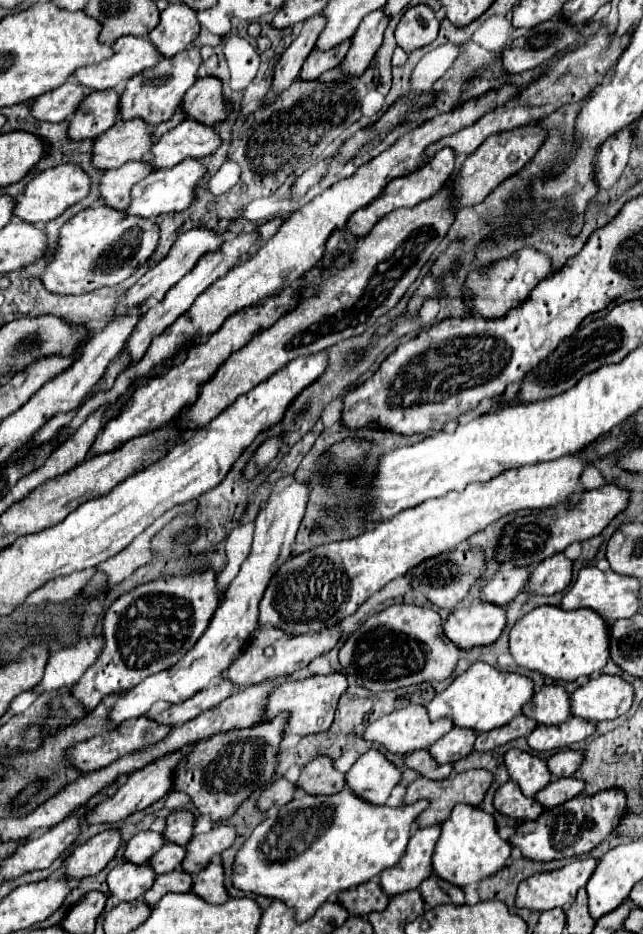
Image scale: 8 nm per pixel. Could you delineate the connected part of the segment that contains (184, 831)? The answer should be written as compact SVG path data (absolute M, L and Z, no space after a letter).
M172 812L166 818L166 826L162 830L162 836L166 842L186 846L188 840L192 838L192 828L194 828L194 816L190 812Z

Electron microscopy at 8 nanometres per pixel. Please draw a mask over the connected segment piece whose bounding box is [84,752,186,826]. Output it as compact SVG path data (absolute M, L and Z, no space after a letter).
M174 752L170 756L164 756L160 760L156 760L154 764L148 764L146 768L142 768L142 772L134 772L118 790L114 796L94 804L92 808L88 808L88 812L84 812L84 824L114 824L120 820L126 820L130 814L144 810L148 806L152 806L154 802L158 802L164 794L170 792L172 784L170 784L170 772L174 772L174 766L184 758L186 754L182 752Z

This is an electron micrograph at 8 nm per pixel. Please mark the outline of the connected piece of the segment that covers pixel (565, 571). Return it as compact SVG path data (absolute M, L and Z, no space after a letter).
M554 554L540 562L528 576L526 592L538 596L552 596L562 592L572 578L572 562L564 554Z

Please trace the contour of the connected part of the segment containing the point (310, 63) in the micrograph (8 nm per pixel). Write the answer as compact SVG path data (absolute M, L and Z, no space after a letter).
M346 40L344 44L340 44L338 48L332 48L328 52L312 50L312 54L306 58L298 78L300 80L318 80L318 76L322 76L324 72L332 70L334 66L338 66L344 60L348 48L350 48L350 40Z

